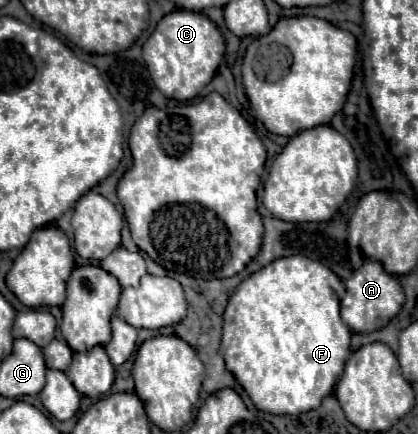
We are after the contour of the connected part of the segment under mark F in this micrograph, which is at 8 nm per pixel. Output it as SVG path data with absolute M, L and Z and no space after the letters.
M304 255L280 257L244 279L228 299L222 333L226 369L244 387L256 409L274 415L300 415L318 409L322 399L332 393L350 355L352 335L340 316L340 301L346 292L345 286L340 293L334 293L332 287L328 287L332 273L320 261Z

